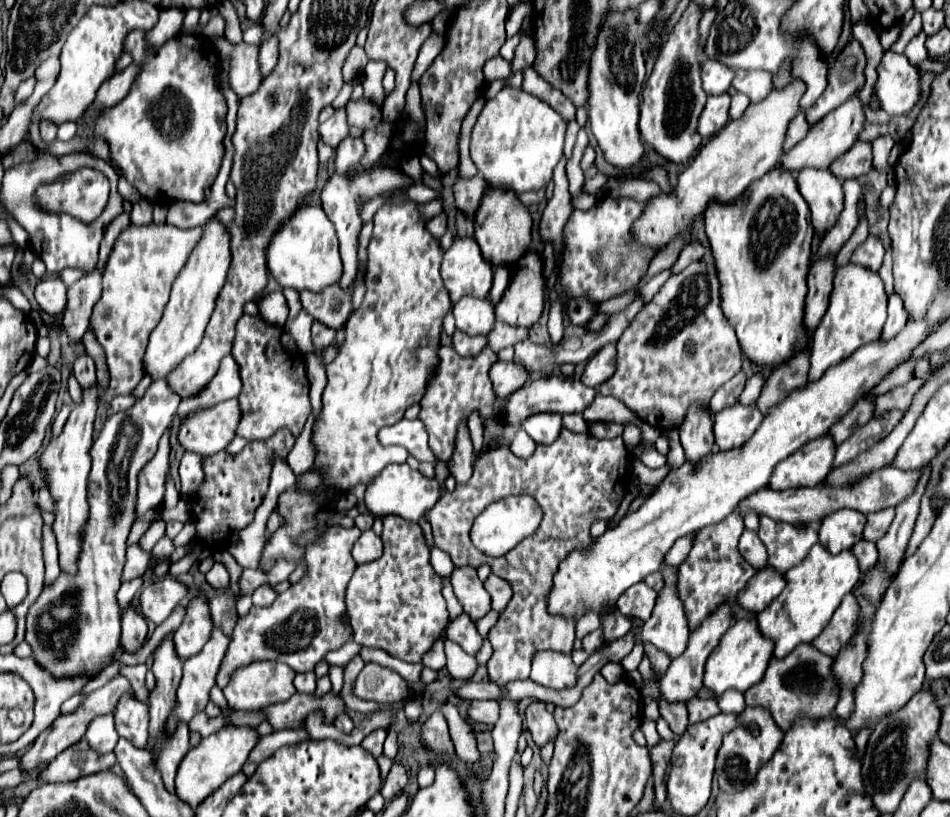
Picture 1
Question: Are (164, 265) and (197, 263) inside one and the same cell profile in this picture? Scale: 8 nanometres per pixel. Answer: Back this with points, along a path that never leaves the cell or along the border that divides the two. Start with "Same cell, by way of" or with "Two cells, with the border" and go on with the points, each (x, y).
Two cells, with the border (148, 343), (151, 333), (162, 319), (164, 308), (170, 299), (172, 286), (177, 275), (185, 266), (199, 239), (201, 239), (202, 227)

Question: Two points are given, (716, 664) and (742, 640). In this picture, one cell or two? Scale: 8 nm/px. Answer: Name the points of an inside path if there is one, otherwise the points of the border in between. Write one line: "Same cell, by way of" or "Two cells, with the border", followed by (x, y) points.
Same cell, by way of (730, 646)

